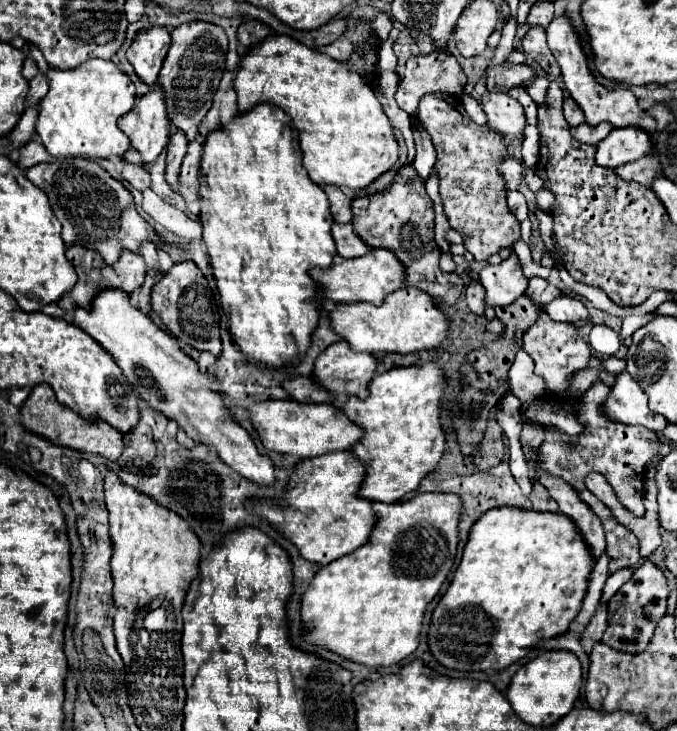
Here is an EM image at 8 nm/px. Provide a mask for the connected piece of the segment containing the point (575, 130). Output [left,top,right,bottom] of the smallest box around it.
[570,123,614,145]

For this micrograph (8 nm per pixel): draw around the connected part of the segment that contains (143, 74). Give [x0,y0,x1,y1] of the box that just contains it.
[126,27,170,85]

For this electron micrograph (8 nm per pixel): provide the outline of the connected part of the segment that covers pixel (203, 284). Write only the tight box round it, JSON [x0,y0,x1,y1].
[152,261,220,355]

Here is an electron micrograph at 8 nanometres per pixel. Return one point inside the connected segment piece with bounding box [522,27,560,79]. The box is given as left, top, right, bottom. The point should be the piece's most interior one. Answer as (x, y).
(534, 43)

